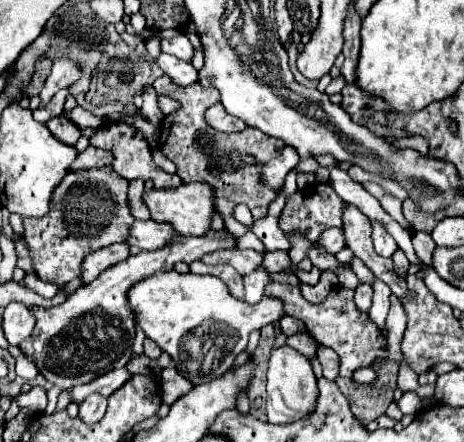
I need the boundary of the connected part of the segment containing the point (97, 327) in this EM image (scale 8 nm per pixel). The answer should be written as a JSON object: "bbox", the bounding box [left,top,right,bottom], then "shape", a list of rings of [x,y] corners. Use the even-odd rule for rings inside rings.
{"bbox":[29,231,233,389],"shape":[[[209,231],[201,237],[177,237],[169,245],[157,251],[141,251],[139,255],[131,255],[129,259],[105,269],[99,277],[95,277],[89,285],[81,285],[75,289],[63,305],[57,307],[29,307],[33,317],[37,319],[33,331],[33,361],[41,375],[61,389],[69,389],[75,385],[89,383],[107,371],[115,371],[125,367],[133,353],[135,341],[135,319],[133,311],[127,303],[127,291],[139,283],[139,279],[147,279],[157,271],[171,271],[175,263],[185,261],[193,263],[201,259],[205,253],[215,249],[233,247],[231,239],[223,237],[223,231]]]}

